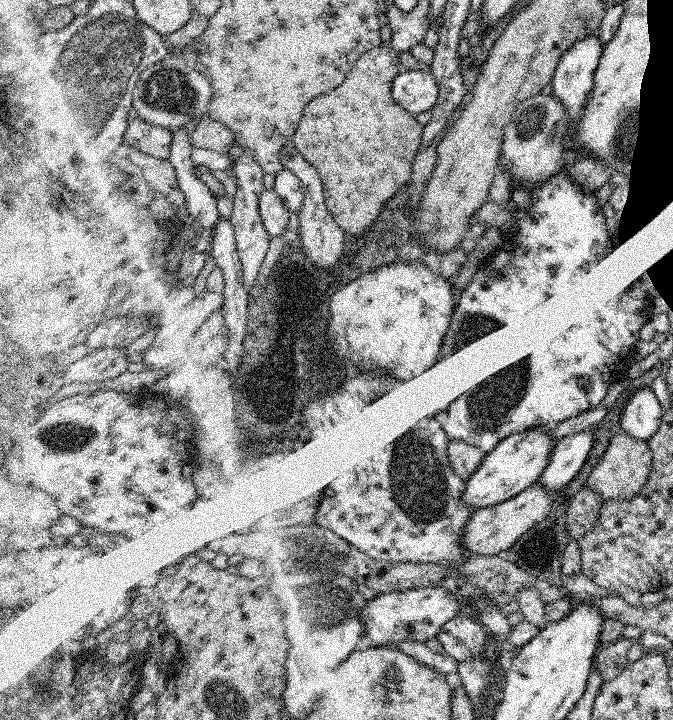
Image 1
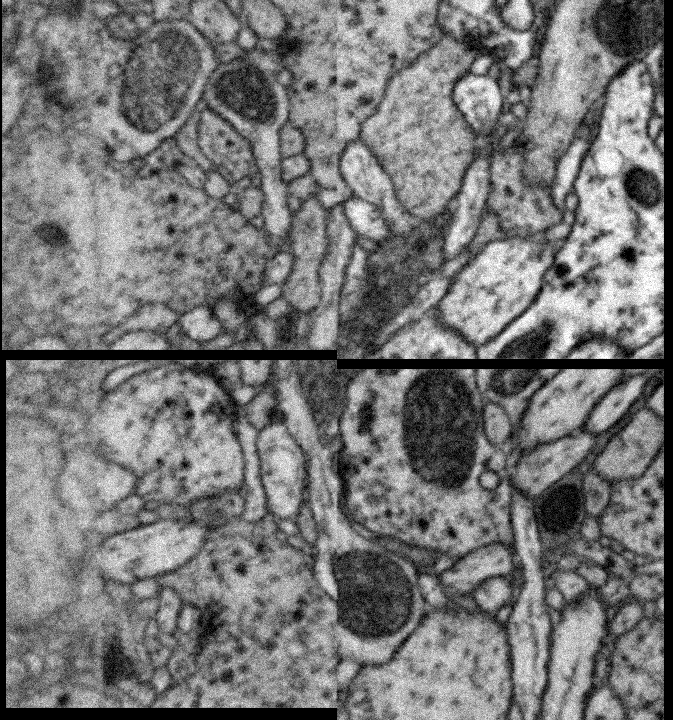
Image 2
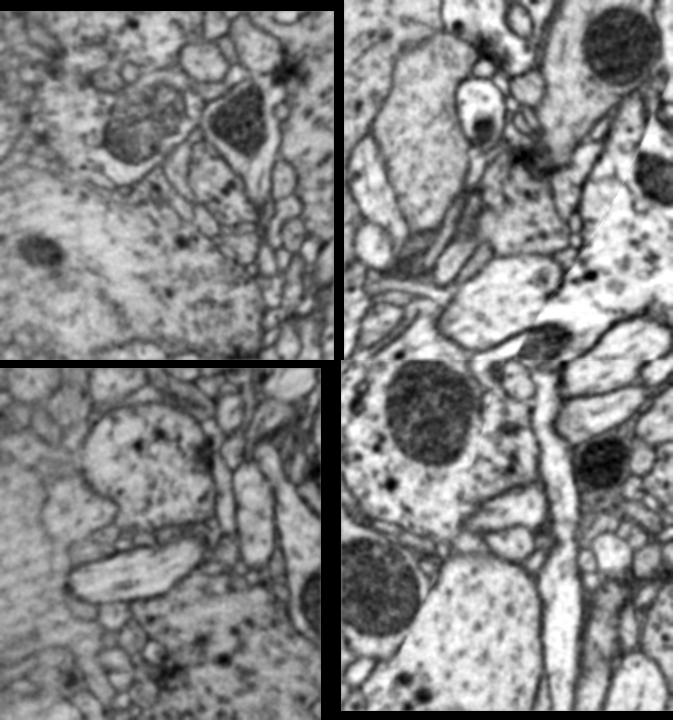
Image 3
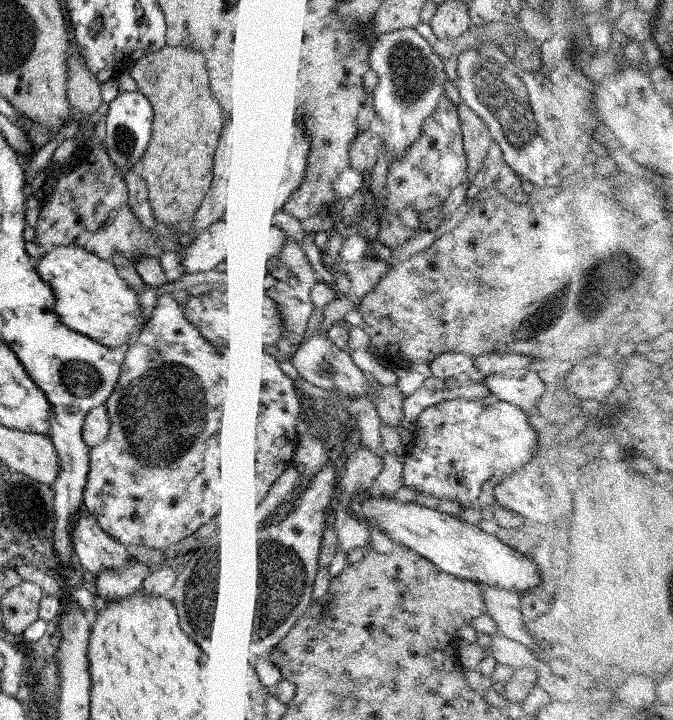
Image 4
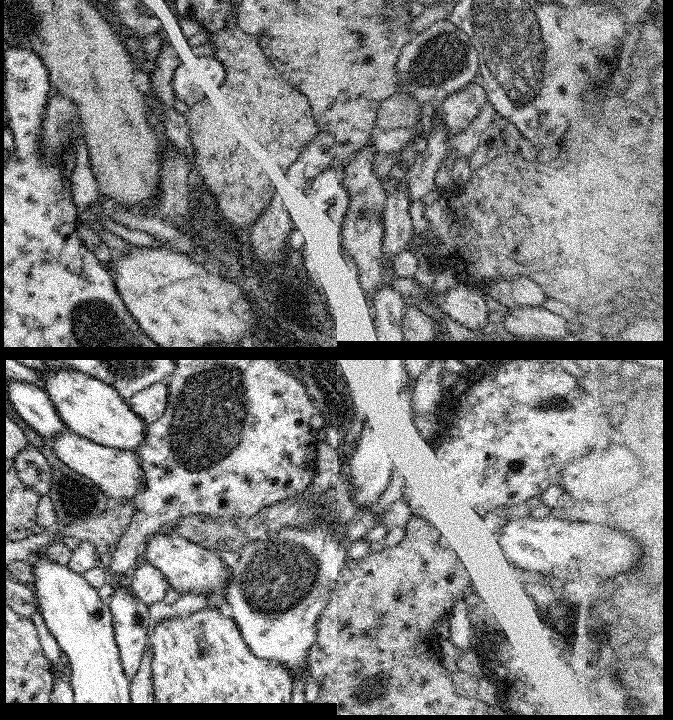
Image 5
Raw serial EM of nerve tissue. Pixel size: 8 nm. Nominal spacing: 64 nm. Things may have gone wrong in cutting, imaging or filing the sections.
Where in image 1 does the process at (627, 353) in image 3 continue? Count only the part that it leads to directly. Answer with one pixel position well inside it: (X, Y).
(515, 465)

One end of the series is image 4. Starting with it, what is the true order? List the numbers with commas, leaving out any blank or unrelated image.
4, 3, 2, 5, 1

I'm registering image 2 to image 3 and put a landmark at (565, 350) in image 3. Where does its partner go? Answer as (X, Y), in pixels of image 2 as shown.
(533, 379)

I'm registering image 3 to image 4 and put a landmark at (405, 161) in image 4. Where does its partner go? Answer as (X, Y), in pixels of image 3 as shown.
(245, 187)

